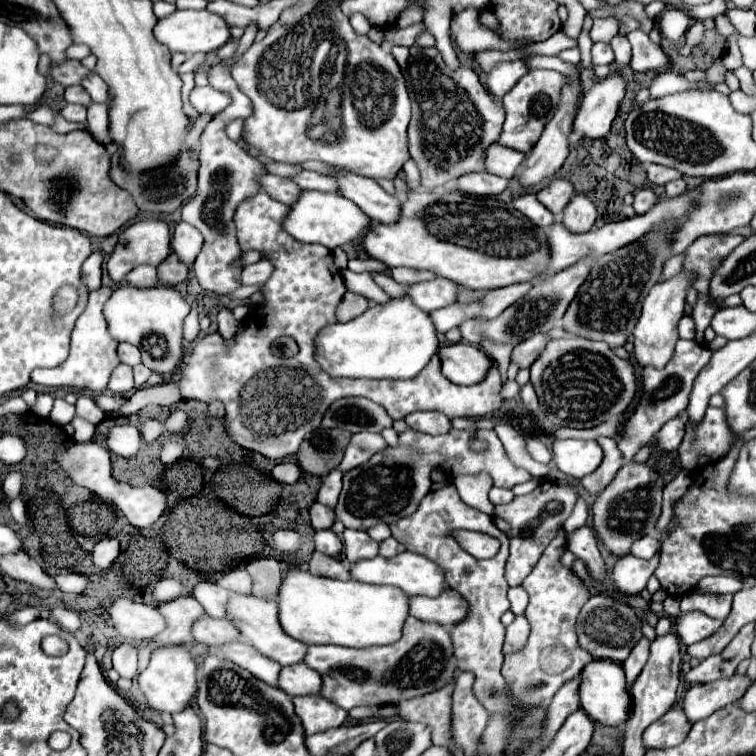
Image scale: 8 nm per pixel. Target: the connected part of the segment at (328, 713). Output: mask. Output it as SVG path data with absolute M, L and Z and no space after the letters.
M309 694L309 696L295 696L293 698L295 712L303 722L305 734L315 734L323 732L327 728L341 726L343 720L347 718L347 712L335 702L327 702L321 694Z

